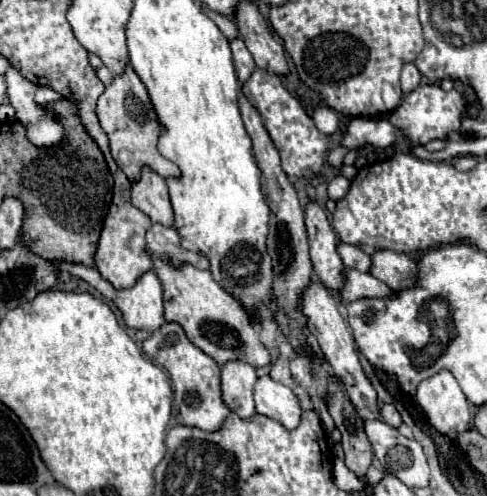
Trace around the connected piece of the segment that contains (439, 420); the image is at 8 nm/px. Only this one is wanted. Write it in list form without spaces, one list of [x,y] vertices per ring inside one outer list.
[[[441,369],[433,377],[421,381],[415,399],[427,415],[429,423],[439,433],[453,437],[467,429],[471,419],[467,399],[451,371]]]

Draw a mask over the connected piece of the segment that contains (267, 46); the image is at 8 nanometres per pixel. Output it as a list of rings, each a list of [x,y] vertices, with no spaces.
[[[241,1],[235,17],[235,25],[259,69],[267,69],[269,73],[275,73],[279,77],[289,75],[289,63],[285,51],[271,37],[263,15],[253,3]]]

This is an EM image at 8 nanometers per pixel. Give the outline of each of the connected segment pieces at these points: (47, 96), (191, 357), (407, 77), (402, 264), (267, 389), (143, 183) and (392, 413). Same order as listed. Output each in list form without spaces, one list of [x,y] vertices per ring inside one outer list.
[[[37,87],[37,101],[39,103],[51,103],[51,101],[59,101],[61,93],[55,93],[55,89],[51,87]]]
[[[163,323],[157,331],[151,333],[147,341],[143,341],[143,351],[151,361],[157,361],[171,375],[175,393],[173,411],[177,423],[197,427],[203,431],[217,431],[223,425],[227,413],[231,413],[231,409],[227,409],[225,401],[221,399],[219,389],[221,367],[187,339],[179,323]]]
[[[407,63],[407,65],[403,67],[403,71],[401,71],[401,89],[403,89],[403,93],[405,93],[405,95],[411,93],[413,89],[419,87],[419,83],[421,83],[421,73],[419,73],[419,69],[417,69],[413,63]]]
[[[377,251],[371,255],[371,259],[373,259],[371,275],[387,283],[393,291],[415,285],[415,277],[419,277],[417,261],[405,253],[399,255],[395,251]]]
[[[271,377],[257,379],[255,407],[257,407],[257,413],[279,421],[285,429],[295,429],[303,413],[297,395],[283,383],[273,381]]]
[[[143,169],[141,179],[133,183],[131,201],[137,209],[147,213],[153,223],[173,227],[175,217],[173,217],[173,207],[171,207],[167,183],[151,169]]]
[[[383,403],[383,407],[381,407],[381,417],[383,417],[383,421],[389,423],[391,427],[399,427],[399,425],[401,425],[401,415],[399,415],[399,411],[395,409],[395,405],[391,405],[391,403]]]

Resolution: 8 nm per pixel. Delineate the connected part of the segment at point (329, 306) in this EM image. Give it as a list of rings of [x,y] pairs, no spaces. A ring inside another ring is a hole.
[[[313,281],[301,295],[301,311],[309,317],[309,331],[315,335],[315,339],[319,341],[319,347],[325,355],[325,359],[331,363],[337,379],[345,385],[347,395],[351,397],[351,403],[357,409],[369,409],[369,411],[377,411],[379,403],[377,403],[377,393],[373,383],[369,381],[369,377],[365,375],[359,355],[357,355],[357,347],[355,347],[355,339],[351,335],[351,329],[345,325],[339,309],[337,309],[337,301],[335,297],[329,293],[329,289],[321,283],[321,281]]]

